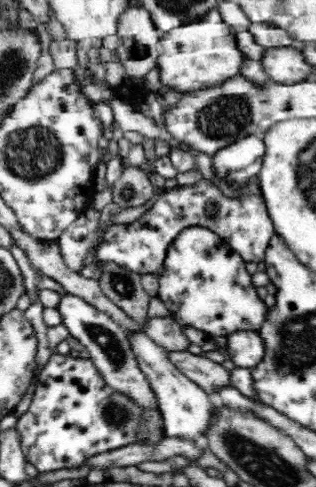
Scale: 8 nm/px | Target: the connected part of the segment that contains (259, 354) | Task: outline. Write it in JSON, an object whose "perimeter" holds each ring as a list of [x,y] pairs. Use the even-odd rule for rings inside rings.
{"perimeter":[[[239,331],[228,337],[228,354],[237,367],[253,370],[263,363],[265,343],[258,332]]]}

